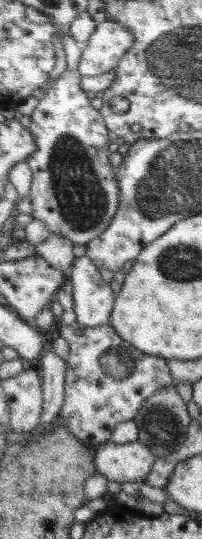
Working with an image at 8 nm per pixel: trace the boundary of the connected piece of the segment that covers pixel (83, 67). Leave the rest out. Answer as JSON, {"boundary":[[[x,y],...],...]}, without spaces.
{"boundary":[[[114,21],[98,23],[92,38],[87,42],[79,63],[79,72],[82,76],[96,77],[113,71],[132,45],[134,35],[128,28]]]}

